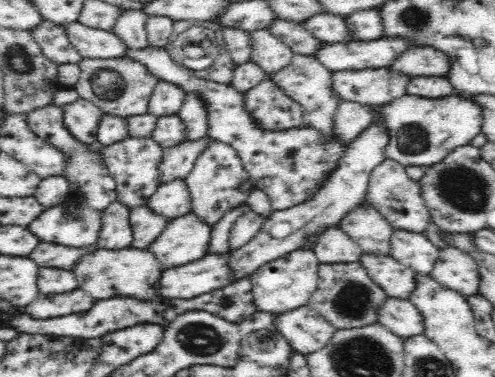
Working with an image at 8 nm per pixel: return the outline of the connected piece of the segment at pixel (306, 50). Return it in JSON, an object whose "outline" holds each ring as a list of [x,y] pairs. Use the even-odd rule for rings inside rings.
{"outline":[[[276,16],[269,22],[267,29],[289,46],[295,55],[313,55],[319,48],[320,40],[296,21],[283,20]]]}

